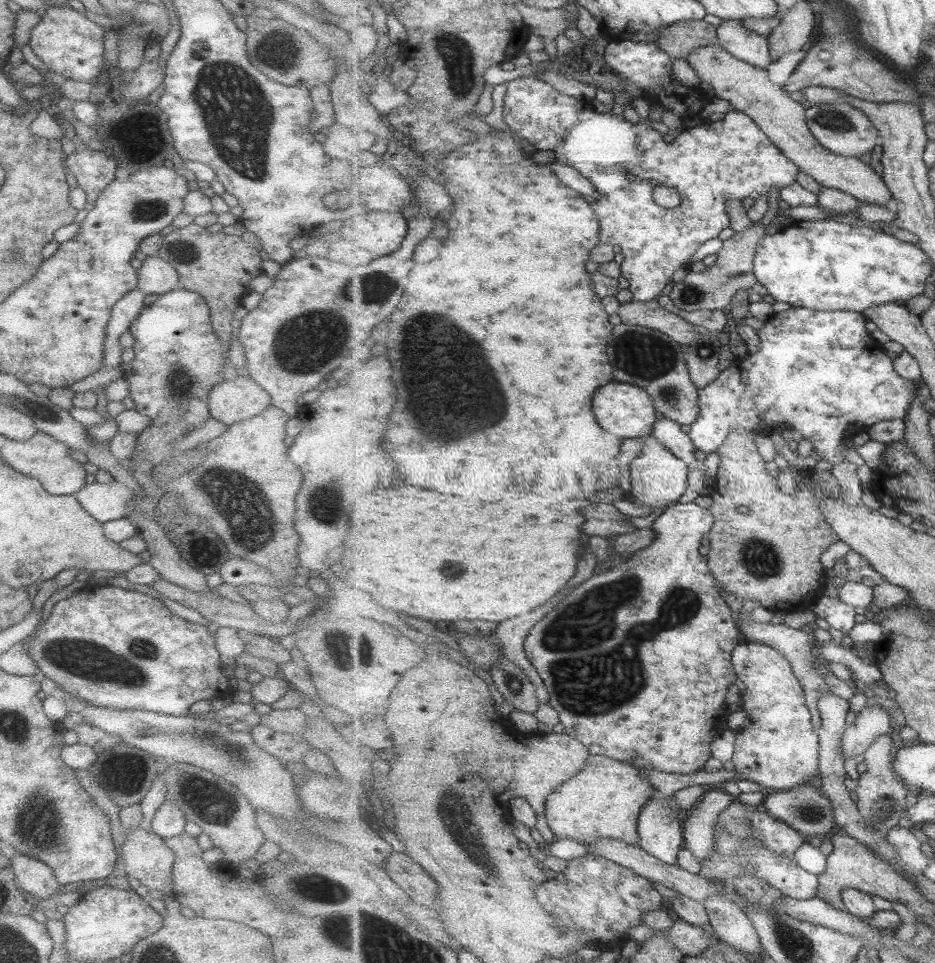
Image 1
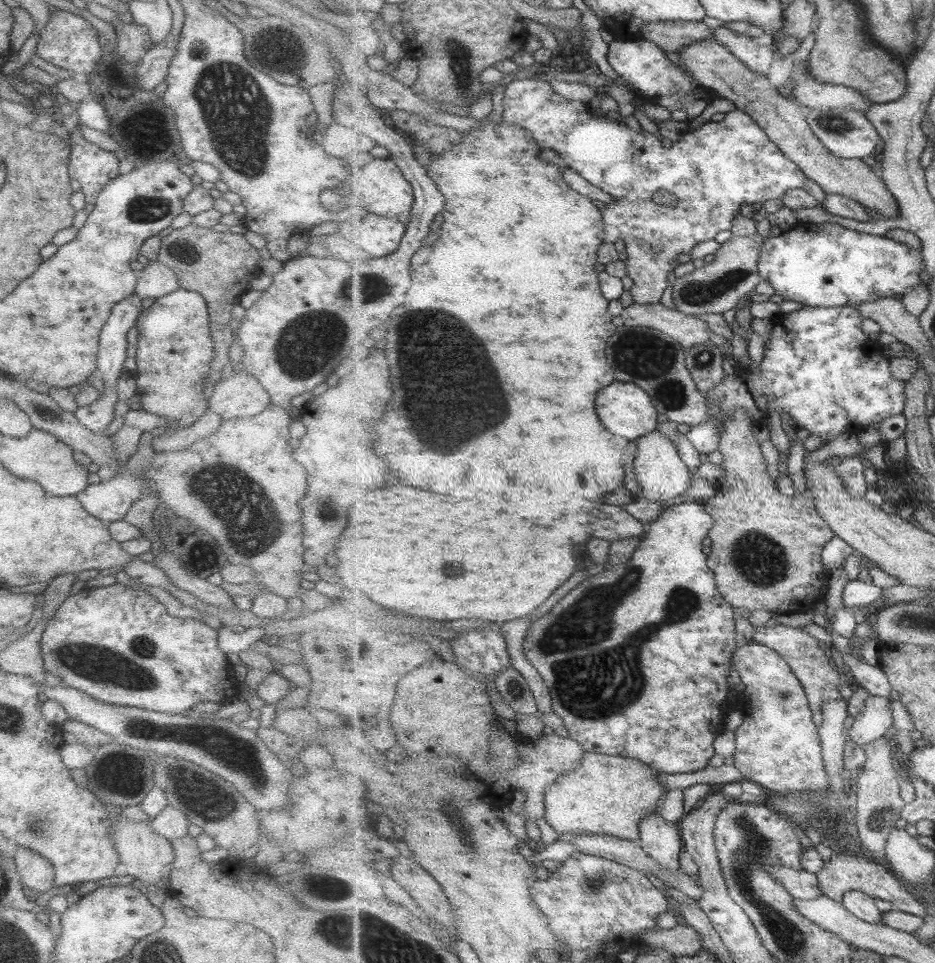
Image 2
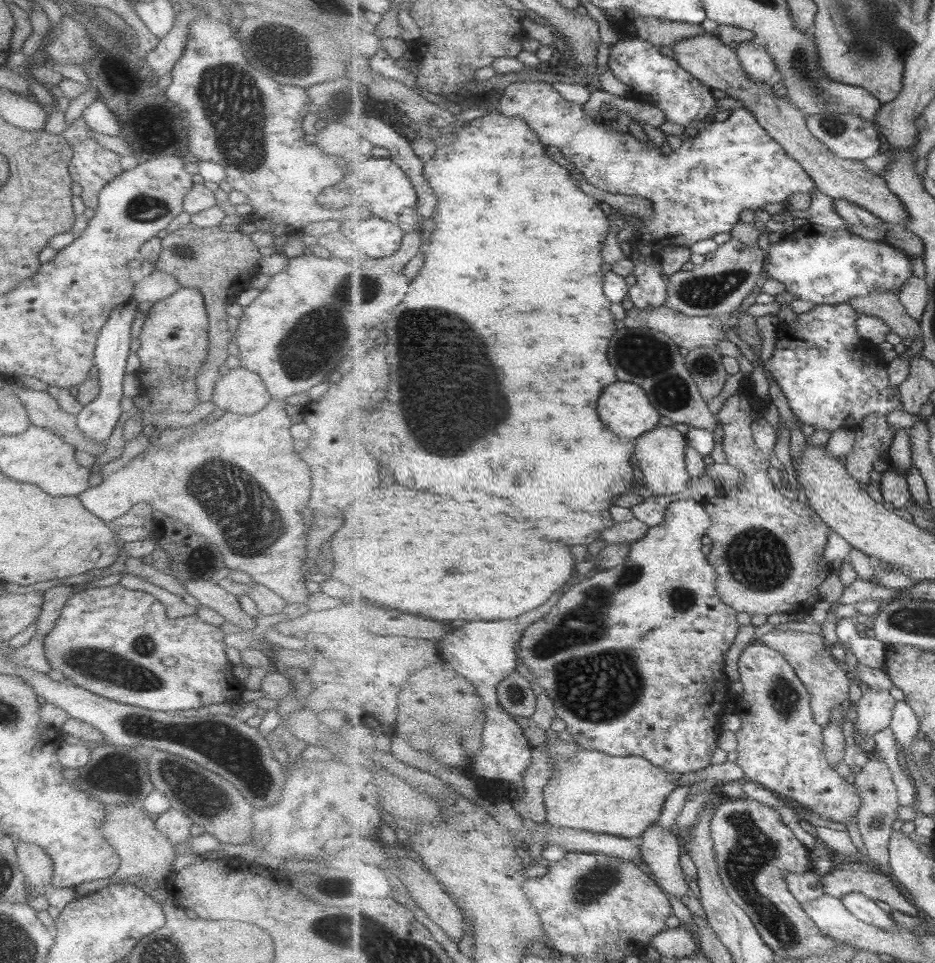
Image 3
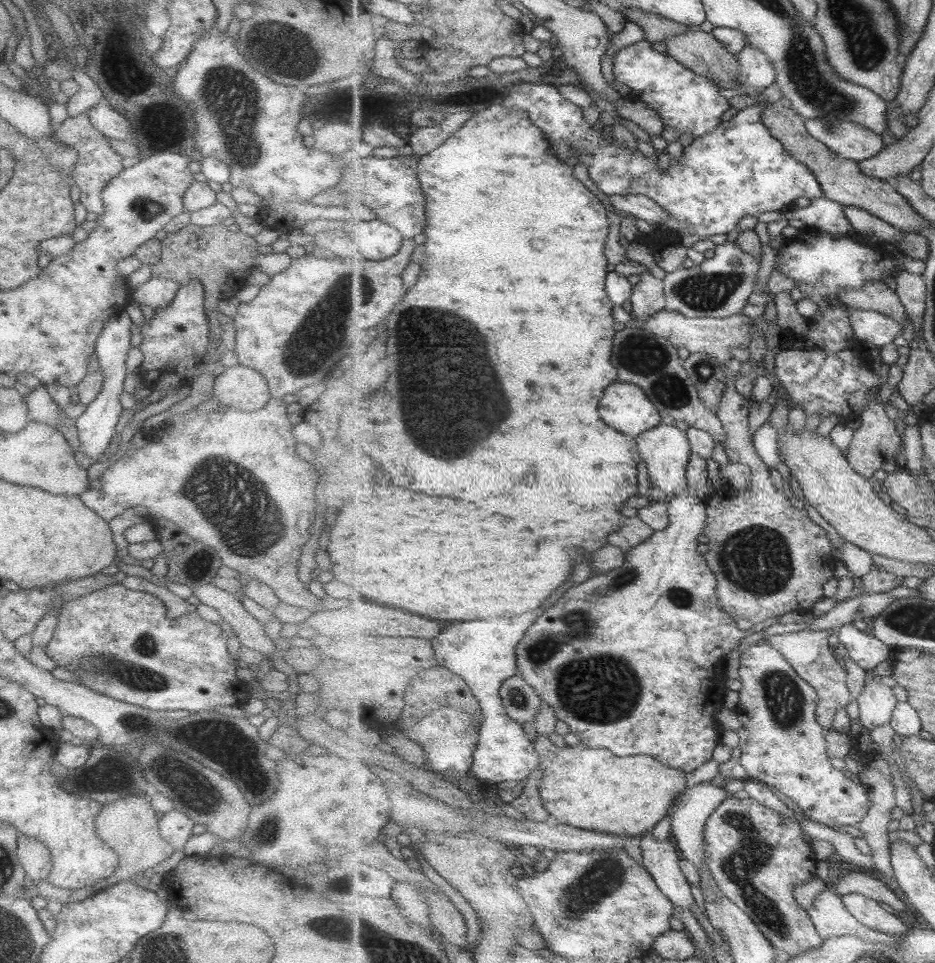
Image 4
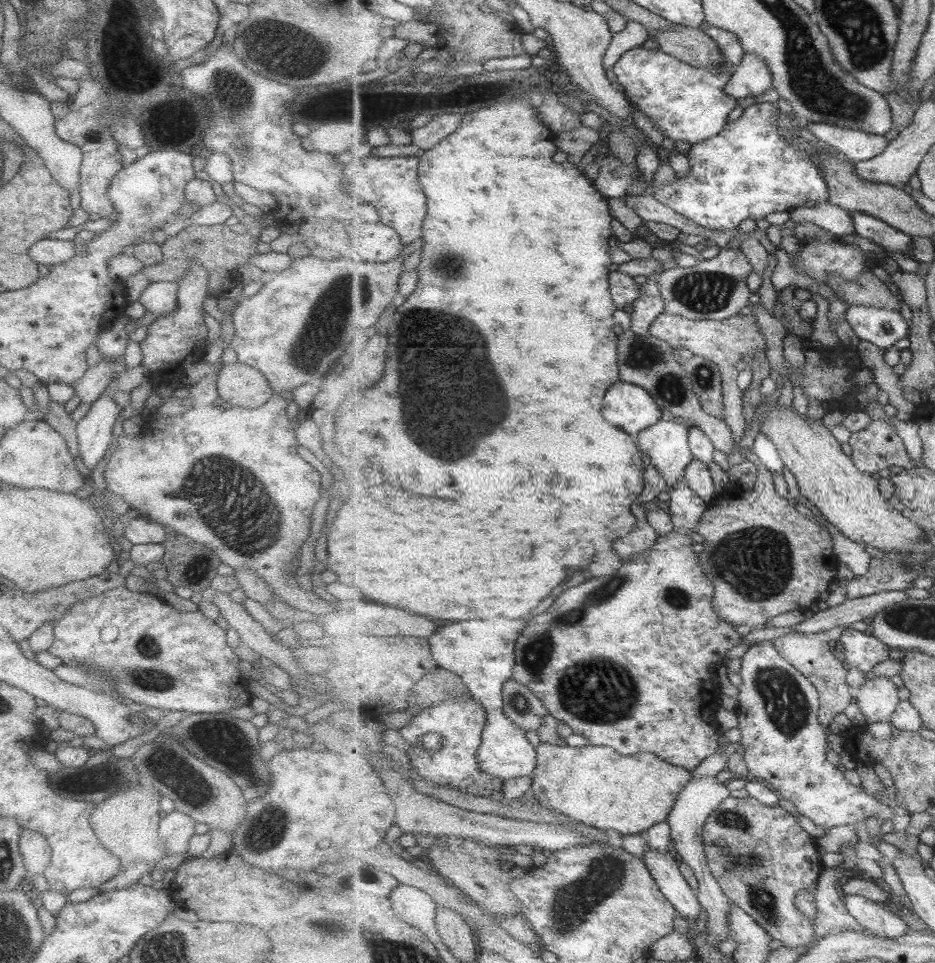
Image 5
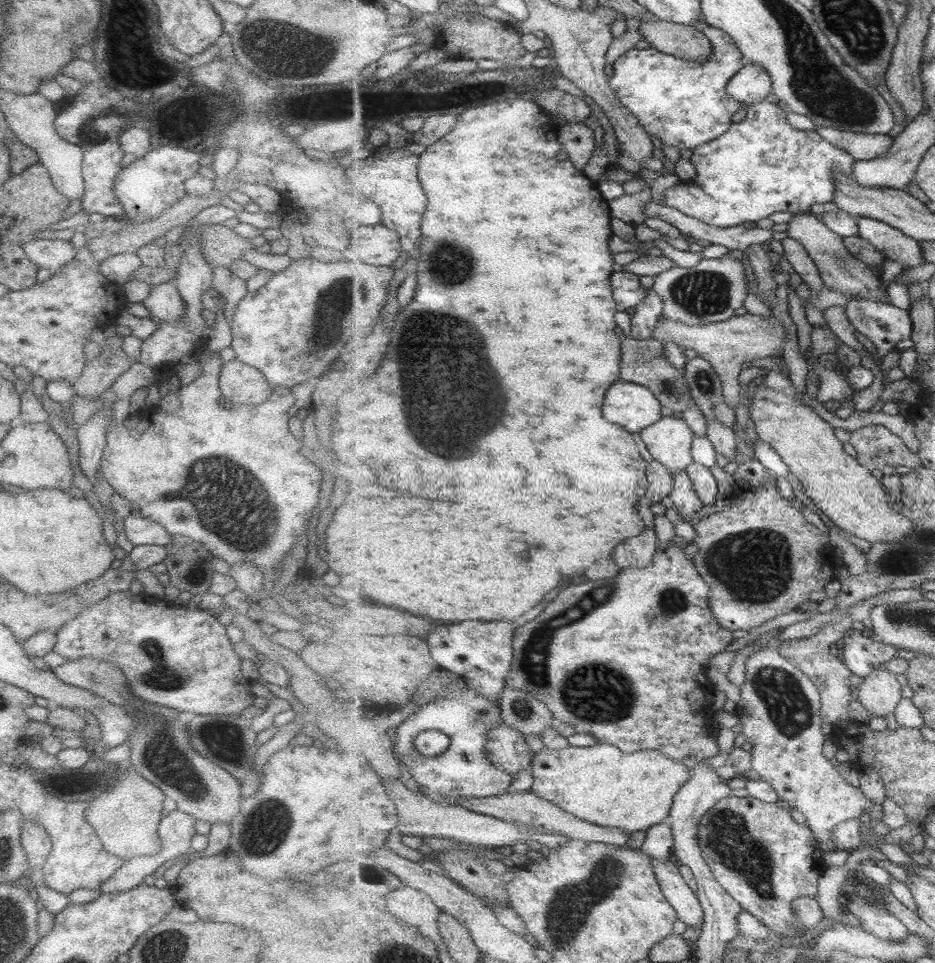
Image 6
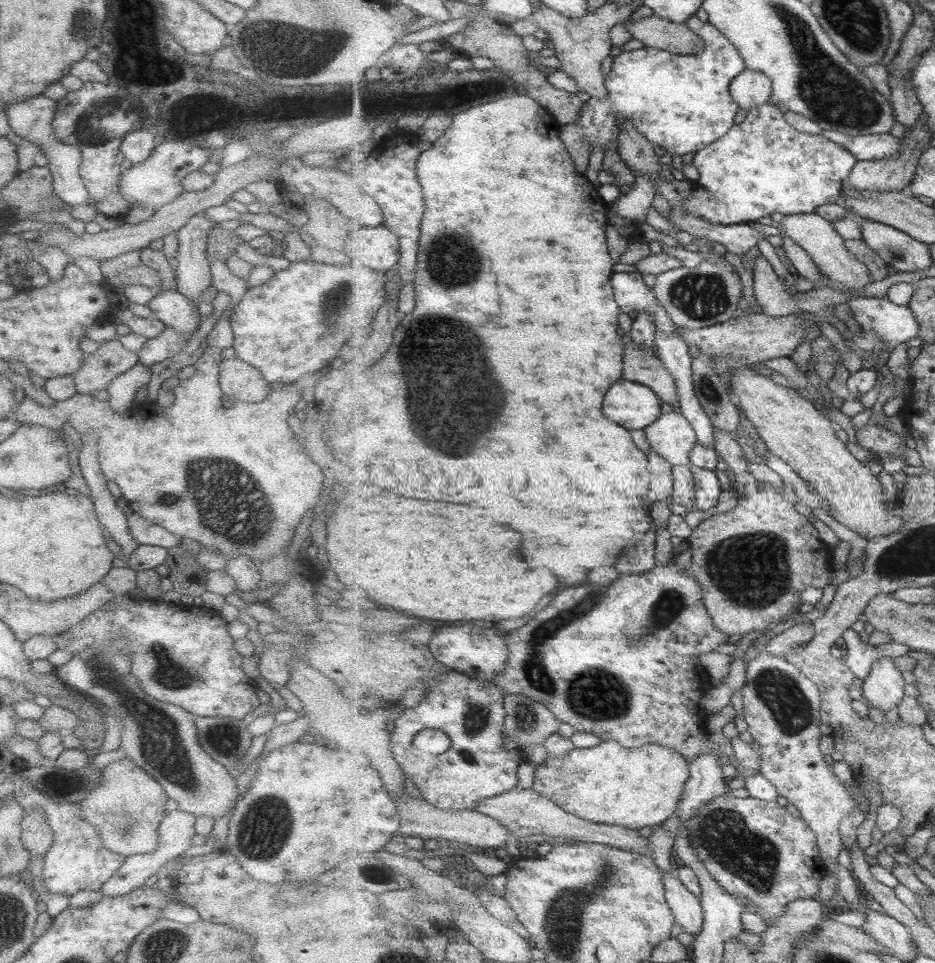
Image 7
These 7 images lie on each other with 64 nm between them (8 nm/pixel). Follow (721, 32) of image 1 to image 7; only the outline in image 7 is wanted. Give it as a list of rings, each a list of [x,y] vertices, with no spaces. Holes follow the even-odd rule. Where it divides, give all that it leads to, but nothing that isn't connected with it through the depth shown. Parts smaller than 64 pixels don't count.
[[[746,69],[730,88],[733,98],[748,111],[752,106],[765,104],[773,94],[771,78],[757,70]]]

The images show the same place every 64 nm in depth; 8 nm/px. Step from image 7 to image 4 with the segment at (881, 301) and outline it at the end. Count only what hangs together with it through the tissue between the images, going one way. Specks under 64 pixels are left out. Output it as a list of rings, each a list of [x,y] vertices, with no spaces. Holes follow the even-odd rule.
[[[853,309],[850,314],[855,334],[860,342],[882,347],[891,344],[895,336],[906,335],[901,322],[877,310]]]

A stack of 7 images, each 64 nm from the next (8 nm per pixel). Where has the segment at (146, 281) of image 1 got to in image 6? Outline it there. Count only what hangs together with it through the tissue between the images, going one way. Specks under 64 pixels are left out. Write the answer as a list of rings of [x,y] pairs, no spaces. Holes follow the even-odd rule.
[[[170,281],[153,285],[140,303],[160,321],[176,323],[184,313],[184,302],[179,297],[175,283]]]

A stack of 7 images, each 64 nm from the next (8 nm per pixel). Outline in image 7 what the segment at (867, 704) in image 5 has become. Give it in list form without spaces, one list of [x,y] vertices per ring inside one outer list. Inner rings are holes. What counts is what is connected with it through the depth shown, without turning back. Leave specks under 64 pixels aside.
[[[890,656],[878,660],[862,684],[862,696],[869,706],[884,713],[899,706],[905,698],[905,680]]]

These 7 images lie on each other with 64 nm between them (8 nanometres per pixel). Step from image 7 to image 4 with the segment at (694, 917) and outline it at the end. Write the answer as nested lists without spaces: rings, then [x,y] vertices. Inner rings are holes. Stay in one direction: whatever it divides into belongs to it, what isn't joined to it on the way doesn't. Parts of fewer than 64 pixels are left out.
[[[647,833],[640,842],[643,866],[652,874],[658,887],[683,910],[695,904],[688,878],[680,867],[681,854],[673,838],[660,841]]]

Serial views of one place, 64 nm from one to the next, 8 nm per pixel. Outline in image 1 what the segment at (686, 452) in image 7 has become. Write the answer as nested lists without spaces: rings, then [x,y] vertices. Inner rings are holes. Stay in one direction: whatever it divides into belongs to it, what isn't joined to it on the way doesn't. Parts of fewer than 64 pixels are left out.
[[[649,435],[644,442],[643,454],[632,462],[633,490],[626,495],[633,503],[649,506],[653,511],[659,508],[665,509],[665,506],[673,505],[673,502],[677,503],[677,500],[687,492],[690,467],[674,451],[659,442],[658,438]]]

